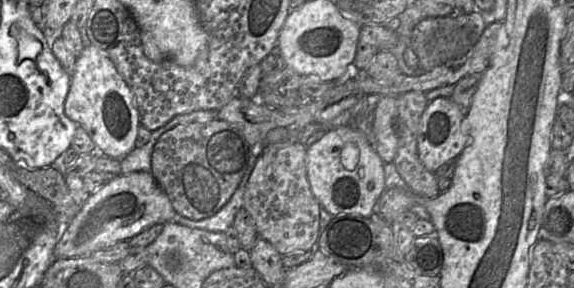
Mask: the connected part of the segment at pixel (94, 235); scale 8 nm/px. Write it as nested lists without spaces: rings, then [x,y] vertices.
[[[138,171],[120,175],[108,181],[95,193],[90,194],[87,202],[72,219],[57,242],[54,249],[55,260],[70,257],[86,257],[94,251],[113,245],[117,241],[128,241],[146,228],[172,221],[176,213],[169,197],[156,182],[151,172]]]

